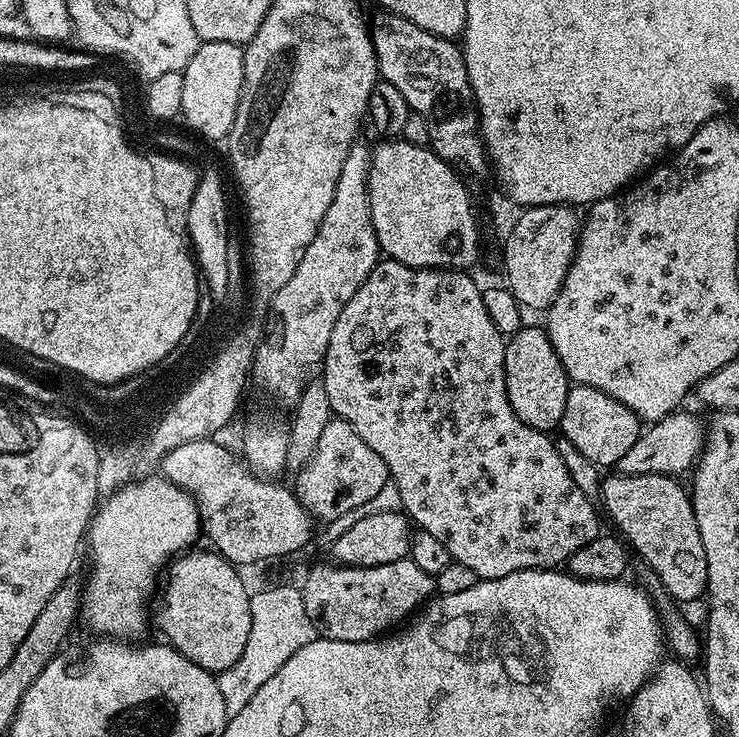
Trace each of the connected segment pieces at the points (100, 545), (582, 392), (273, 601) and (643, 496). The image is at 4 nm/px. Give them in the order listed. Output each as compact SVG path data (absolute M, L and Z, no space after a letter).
M148 476L145 480L140 478L133 479L132 483L125 484L123 488L117 488L115 492L111 493L107 497L108 500L97 507L91 524L88 525L86 533L86 556L92 559L92 569L88 572L87 578L83 581L83 603L82 603L82 616L85 620L92 620L93 633L99 634L104 638L115 638L117 640L123 640L125 642L136 642L141 639L140 636L148 628L148 599L152 596L152 591L156 588L156 579L161 579L162 573L165 571L166 565L173 558L189 551L193 547L192 544L196 539L202 536L201 522L199 510L196 507L195 501L192 499L192 495L189 492L184 491L178 485L169 482L167 479L164 480L160 476Z
M572 384L566 394L566 410L562 410L559 435L569 440L581 454L586 454L590 462L597 466L614 466L638 442L642 431L640 417L633 414L622 402L610 398L602 390L585 384Z
M284 584L281 588L268 588L265 592L253 591L250 600L250 634L245 649L229 669L216 676L218 690L222 690L222 702L226 702L226 714L239 714L258 694L260 687L269 678L274 678L302 646L317 639L316 623L306 614L306 602L302 602L299 587Z
M638 474L622 476L605 475L600 486L602 508L608 511L610 519L616 523L615 531L630 545L631 551L644 556L643 563L652 569L653 577L665 588L673 601L696 600L705 595L708 587L708 571L706 570L706 550L702 550L702 538L698 534L698 522L694 518L692 497L680 485L679 479L658 474Z

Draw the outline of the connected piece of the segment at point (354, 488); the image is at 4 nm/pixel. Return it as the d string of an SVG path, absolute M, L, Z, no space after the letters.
M333 418L322 430L313 456L304 468L295 473L294 491L302 507L312 518L320 522L332 521L339 515L352 511L374 498L390 477L386 462L358 438L356 431L345 420Z

